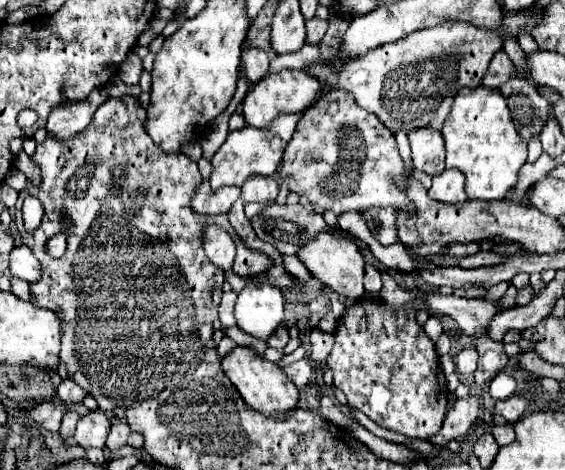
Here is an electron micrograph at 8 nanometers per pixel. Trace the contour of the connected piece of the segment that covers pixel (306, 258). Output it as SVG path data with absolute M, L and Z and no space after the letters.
M328 231L316 235L314 239L310 239L302 251L298 253L298 259L304 263L304 267L310 271L310 275L318 281L322 281L324 285L332 287L336 293L346 295L350 299L358 299L364 295L364 257L360 255L360 249L348 241L348 239L340 239L336 235L330 235Z

